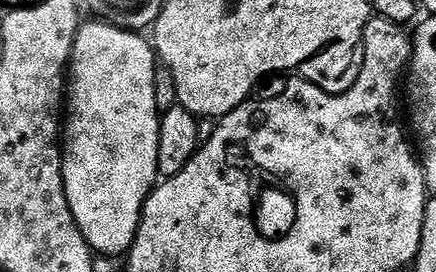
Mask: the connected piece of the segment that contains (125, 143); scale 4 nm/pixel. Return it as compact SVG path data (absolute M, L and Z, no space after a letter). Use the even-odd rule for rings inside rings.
M102 20L84 21L71 49L69 89L65 94L63 183L73 220L81 228L92 251L99 256L123 256L137 236L143 205L157 185L157 148L160 112L153 100L153 76L157 55L142 33L122 30Z

